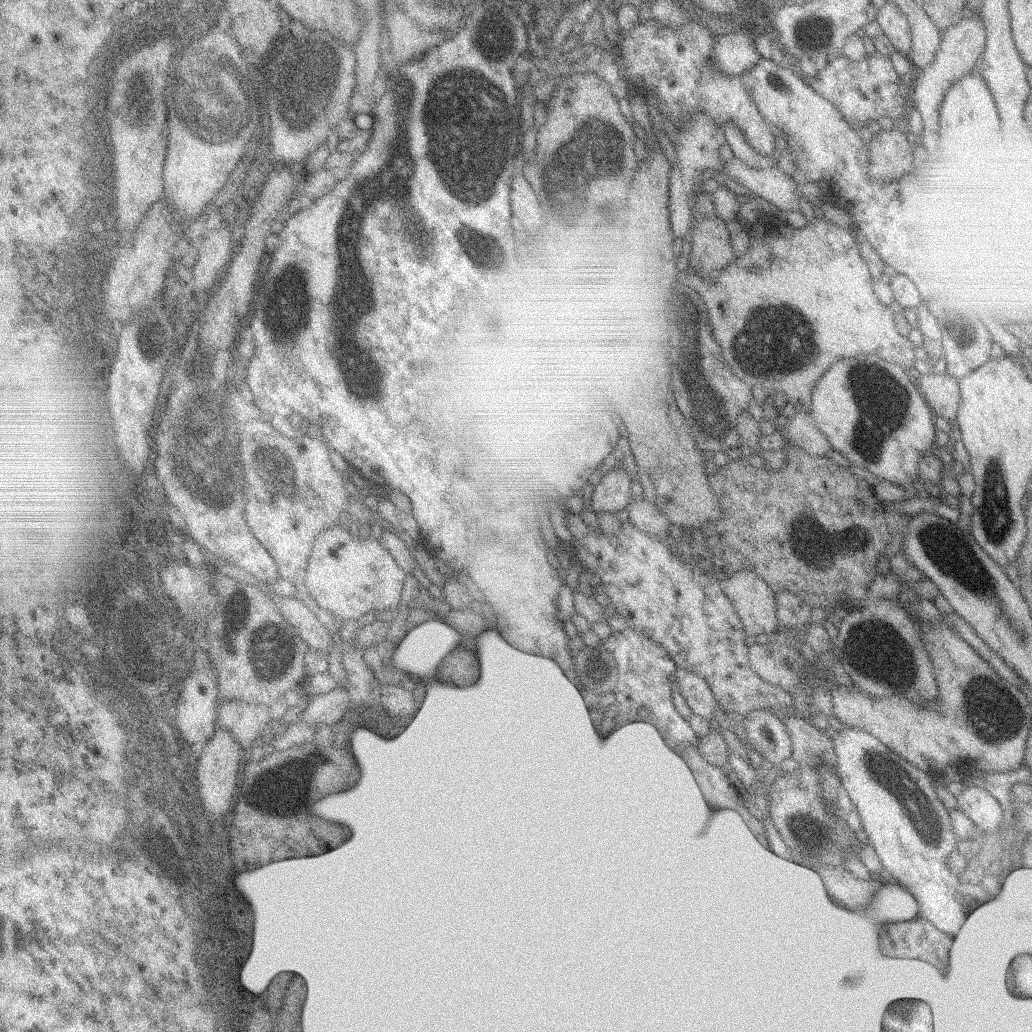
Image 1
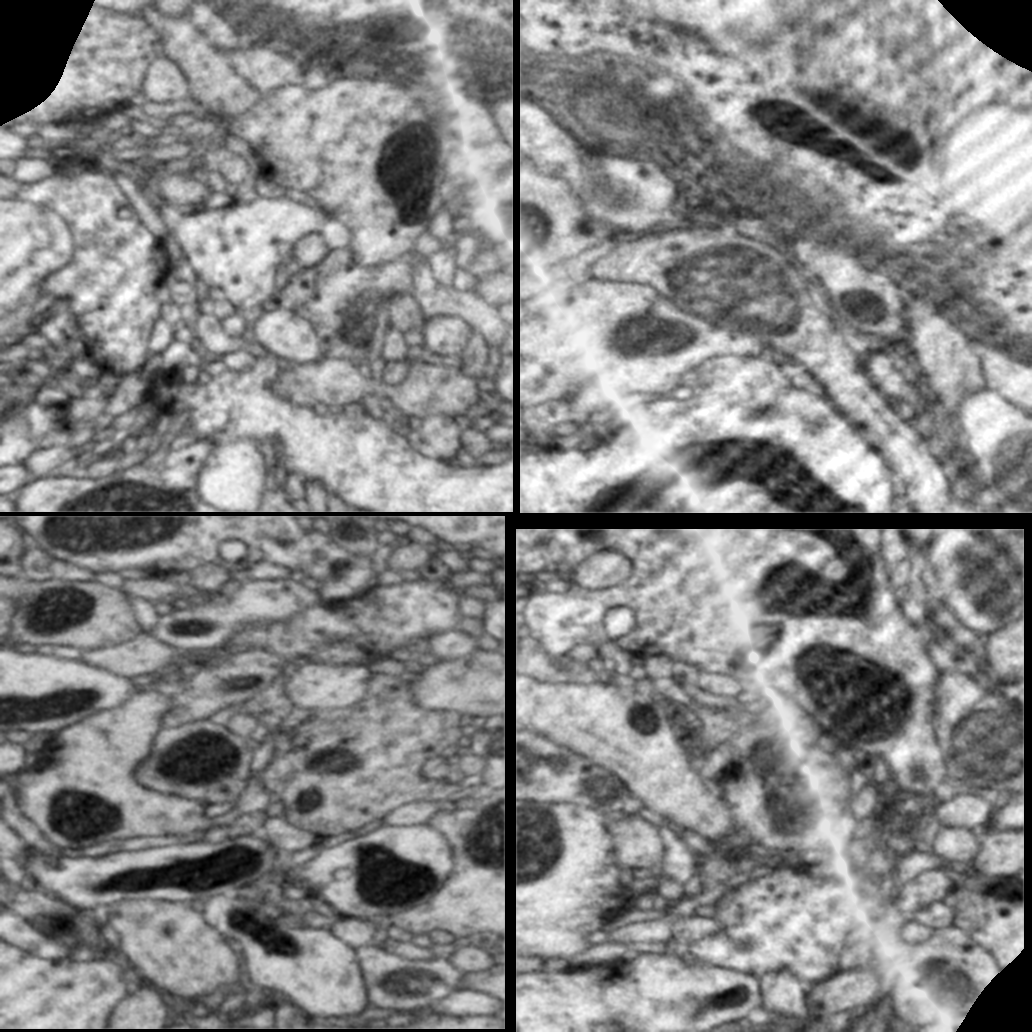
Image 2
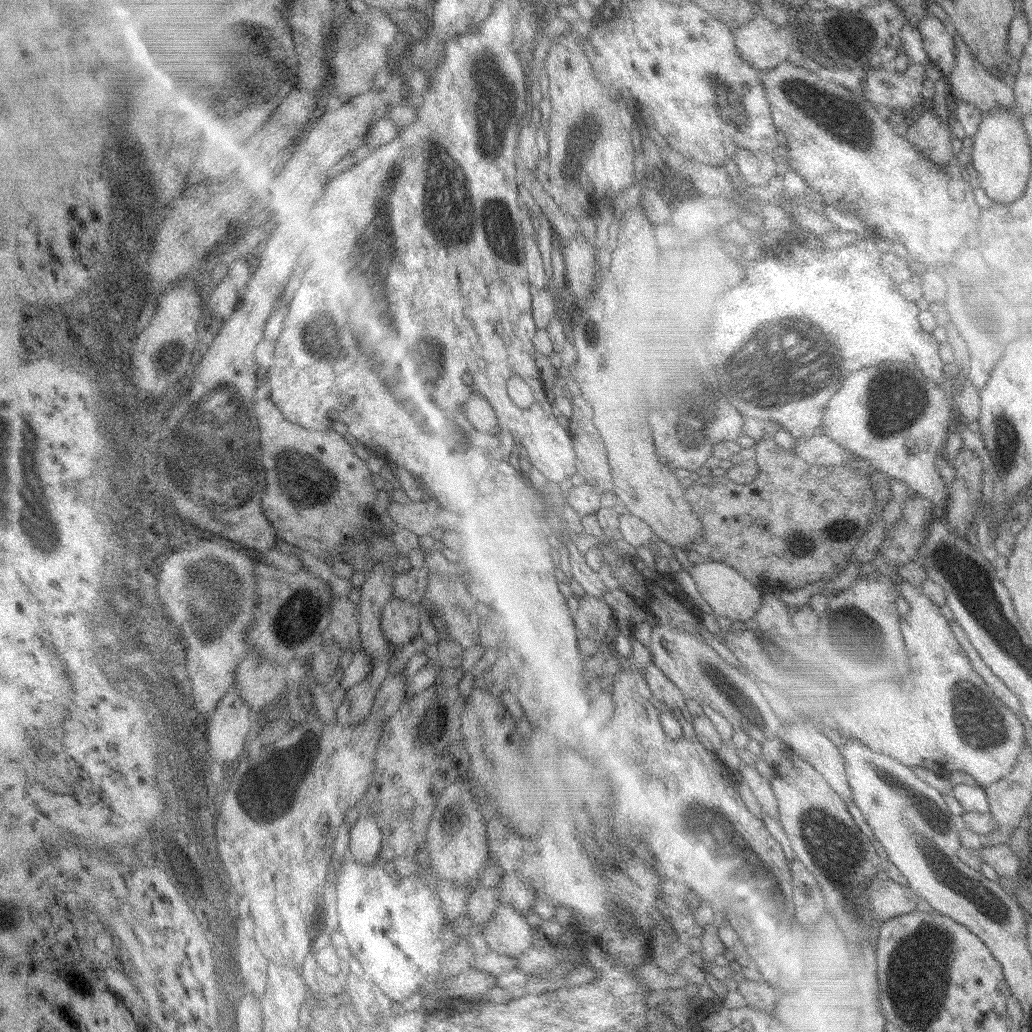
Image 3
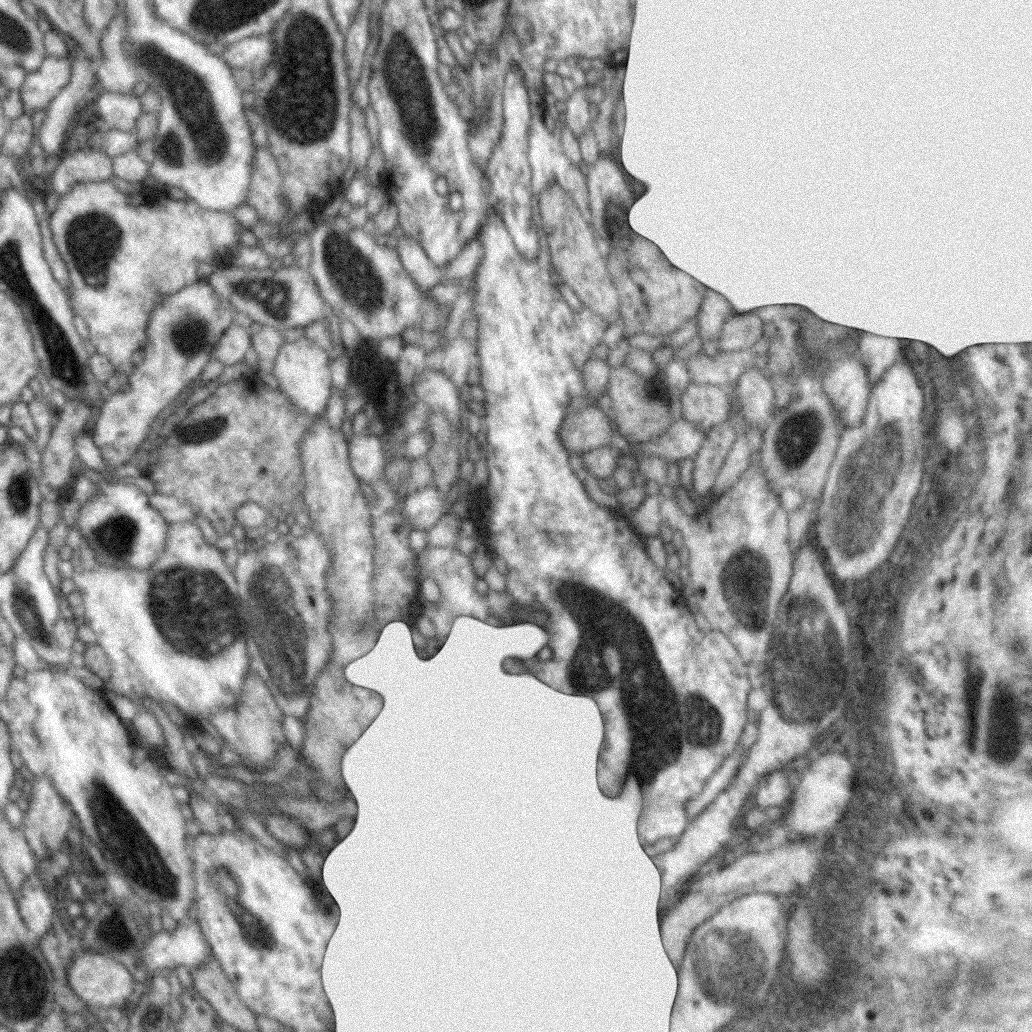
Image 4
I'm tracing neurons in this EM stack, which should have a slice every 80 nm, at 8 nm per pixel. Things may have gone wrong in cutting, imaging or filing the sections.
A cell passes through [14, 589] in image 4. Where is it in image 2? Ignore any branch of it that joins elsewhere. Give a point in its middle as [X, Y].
[393, 981]

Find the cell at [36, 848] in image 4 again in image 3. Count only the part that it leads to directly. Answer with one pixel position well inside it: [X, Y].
[930, 134]

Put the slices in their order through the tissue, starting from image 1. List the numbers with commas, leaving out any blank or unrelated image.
1, 2, 3, 4

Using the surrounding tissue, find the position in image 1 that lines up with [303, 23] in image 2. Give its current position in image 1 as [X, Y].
[218, 955]

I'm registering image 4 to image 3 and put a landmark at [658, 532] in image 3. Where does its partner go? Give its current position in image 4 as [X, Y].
[346, 465]

